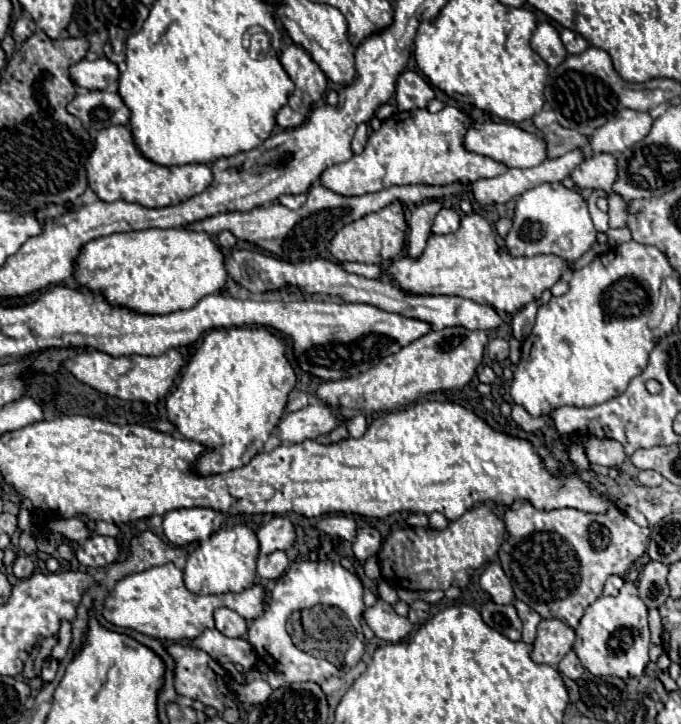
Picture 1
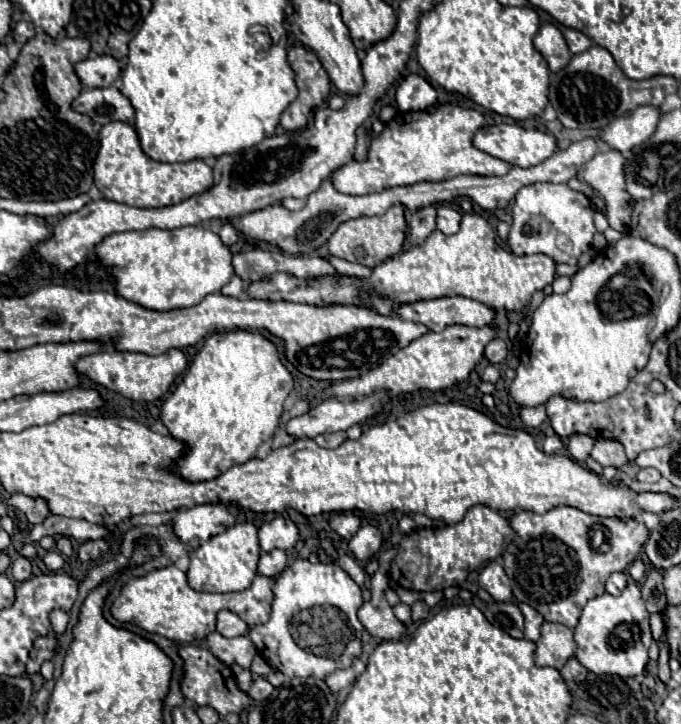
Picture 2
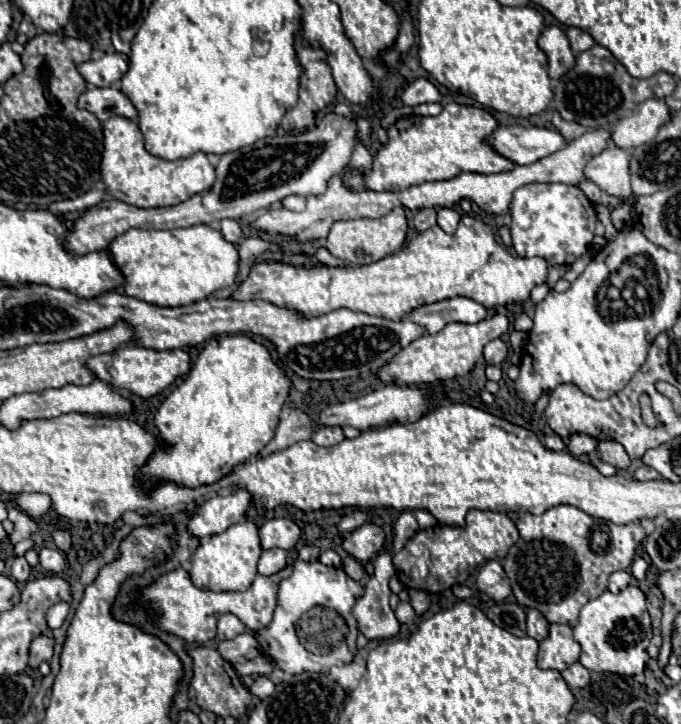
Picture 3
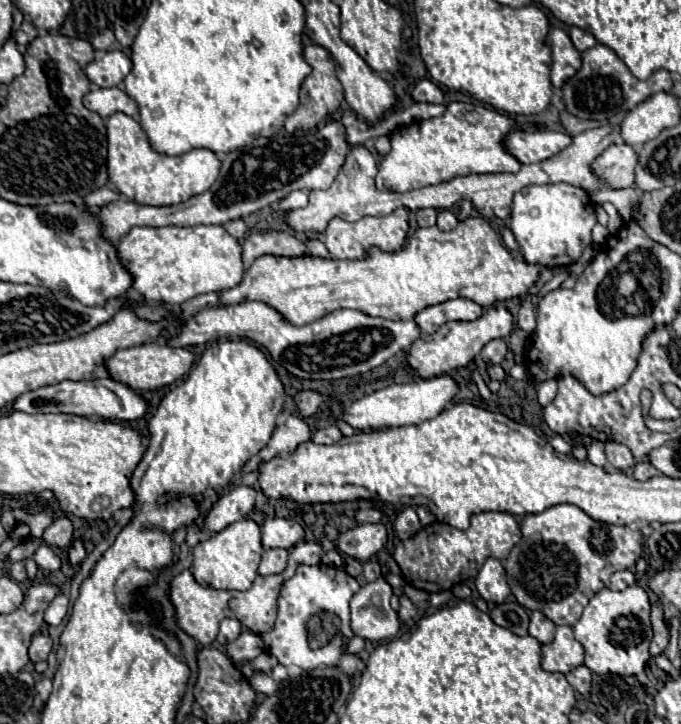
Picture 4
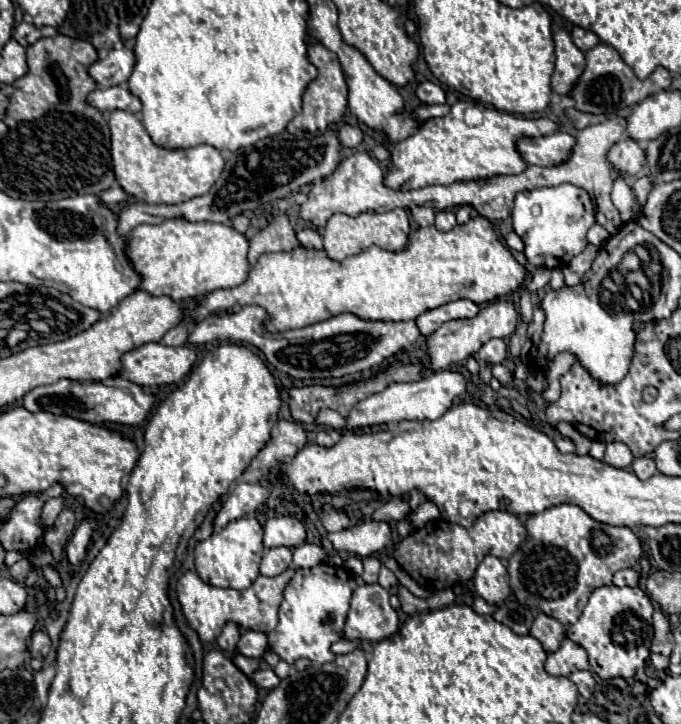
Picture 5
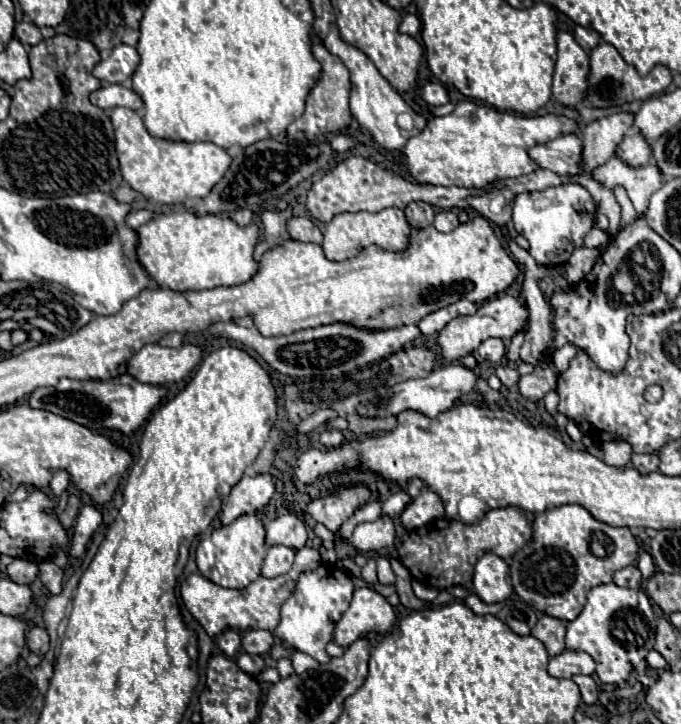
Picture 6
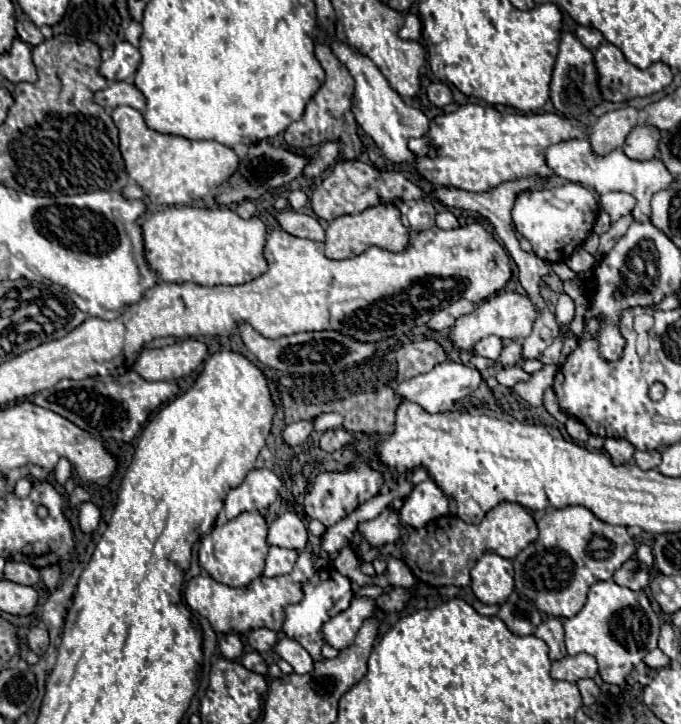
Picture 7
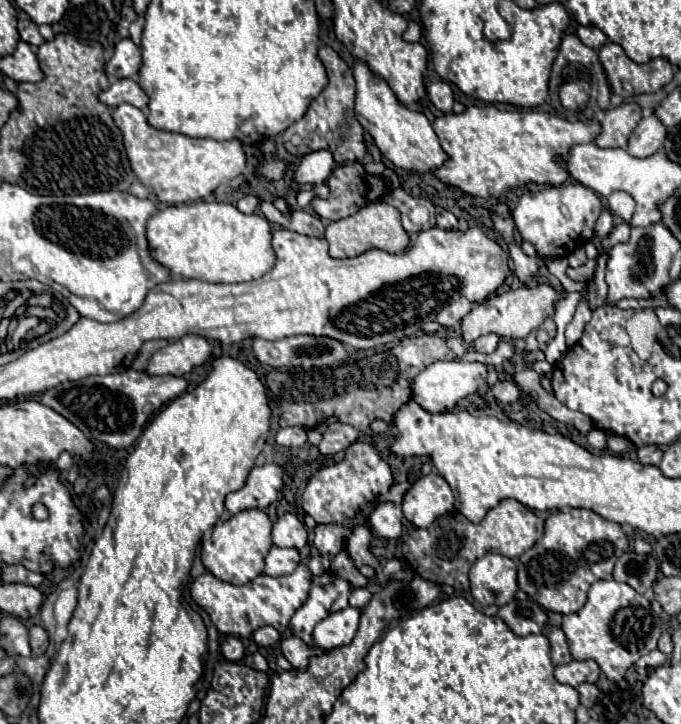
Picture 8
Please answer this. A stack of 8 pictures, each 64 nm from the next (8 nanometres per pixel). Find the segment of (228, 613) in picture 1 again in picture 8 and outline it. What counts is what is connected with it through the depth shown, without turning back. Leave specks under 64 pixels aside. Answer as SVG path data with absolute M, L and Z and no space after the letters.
M224 636L222 638L222 654L230 662L240 662L244 658L244 646L240 638L236 636Z

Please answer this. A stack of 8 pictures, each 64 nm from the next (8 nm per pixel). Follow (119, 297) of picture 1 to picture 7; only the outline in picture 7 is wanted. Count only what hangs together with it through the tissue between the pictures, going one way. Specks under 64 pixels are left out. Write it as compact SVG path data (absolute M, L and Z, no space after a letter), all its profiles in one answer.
M180 206L148 214L142 230L146 260L164 282L244 284L262 276L268 268L264 260L268 228L258 216L244 220L230 208Z

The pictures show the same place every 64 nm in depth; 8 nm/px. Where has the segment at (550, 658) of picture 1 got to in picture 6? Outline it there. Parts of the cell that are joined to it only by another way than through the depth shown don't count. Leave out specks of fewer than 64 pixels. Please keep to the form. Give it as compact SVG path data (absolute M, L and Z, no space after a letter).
M562 652L560 656L554 656L550 660L548 672L554 678L572 678L576 674L594 674L596 662L592 660L592 656L588 656L586 652Z

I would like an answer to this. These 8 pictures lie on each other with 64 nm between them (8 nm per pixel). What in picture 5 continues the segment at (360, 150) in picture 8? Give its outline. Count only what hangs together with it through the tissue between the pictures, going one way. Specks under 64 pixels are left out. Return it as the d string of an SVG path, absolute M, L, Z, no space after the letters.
M312 44L308 48L308 56L310 56L310 62L318 68L318 78L312 80L310 86L306 88L306 92L304 92L302 112L287 125L290 134L295 134L296 130L310 132L311 134L324 132L330 124L342 120L342 116L346 112L346 106L348 106L348 100L346 100L348 86L346 86L342 66L336 60L336 56L330 50L326 50L322 44Z

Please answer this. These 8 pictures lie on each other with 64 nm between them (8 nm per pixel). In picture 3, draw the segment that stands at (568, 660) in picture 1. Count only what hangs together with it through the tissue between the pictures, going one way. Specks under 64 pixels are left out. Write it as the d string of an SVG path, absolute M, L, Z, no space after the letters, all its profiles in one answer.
M572 664L568 670L562 672L562 678L572 688L586 688L590 682L590 672L582 664Z

